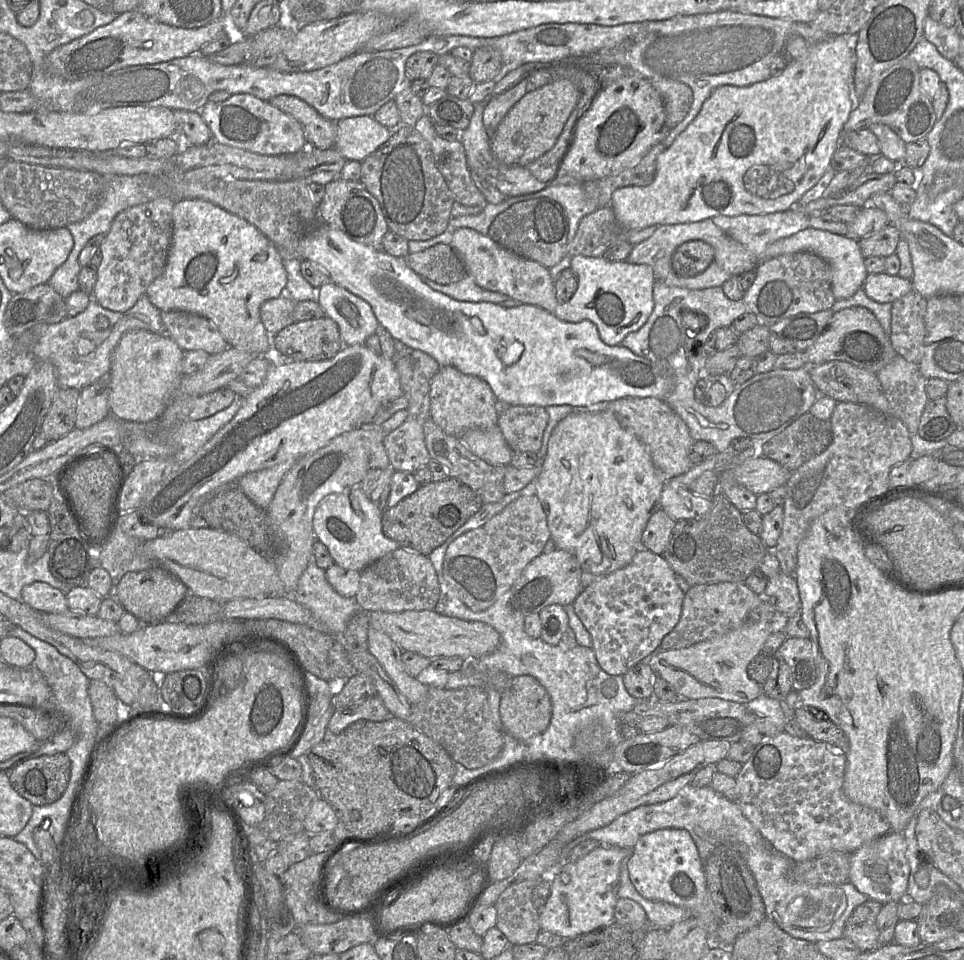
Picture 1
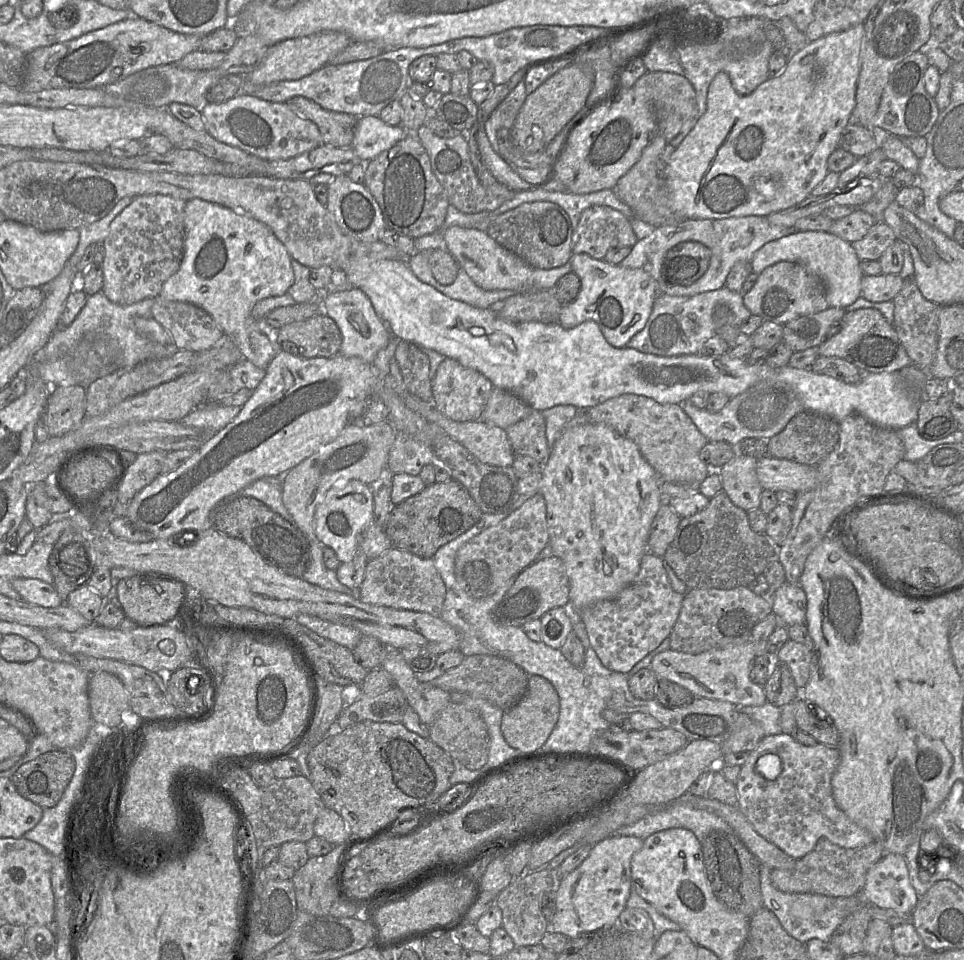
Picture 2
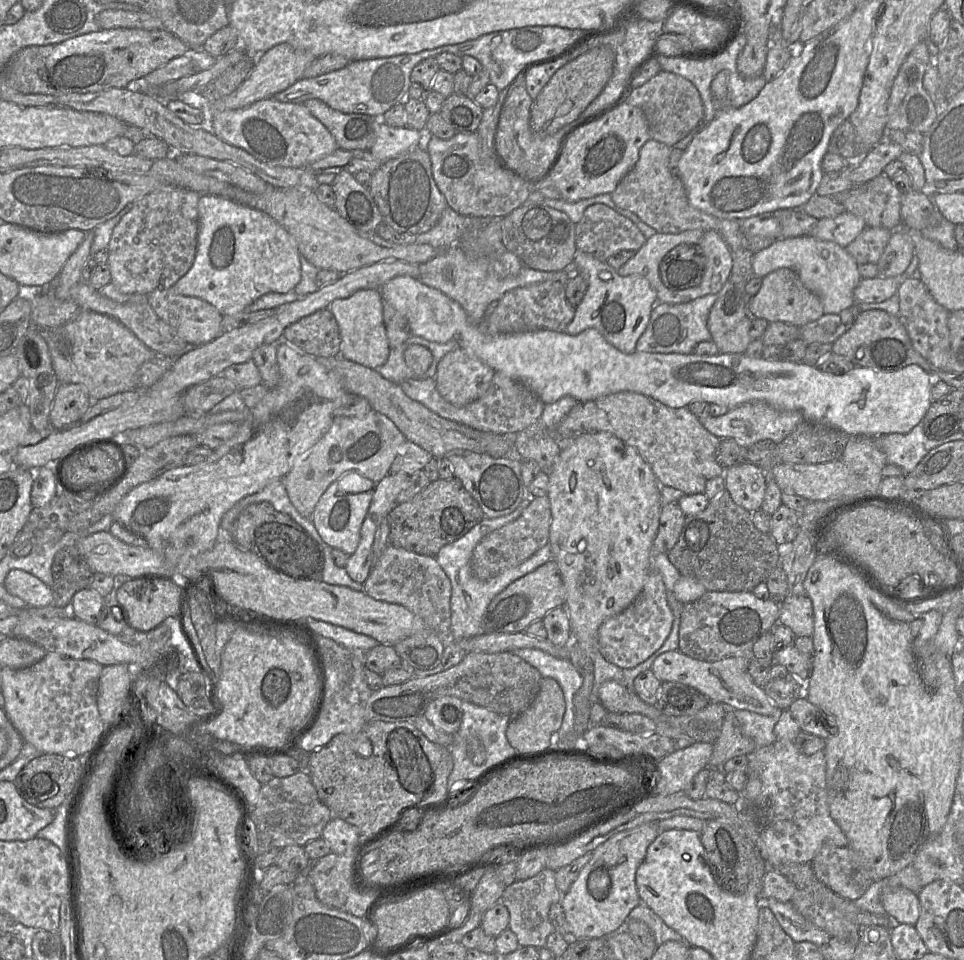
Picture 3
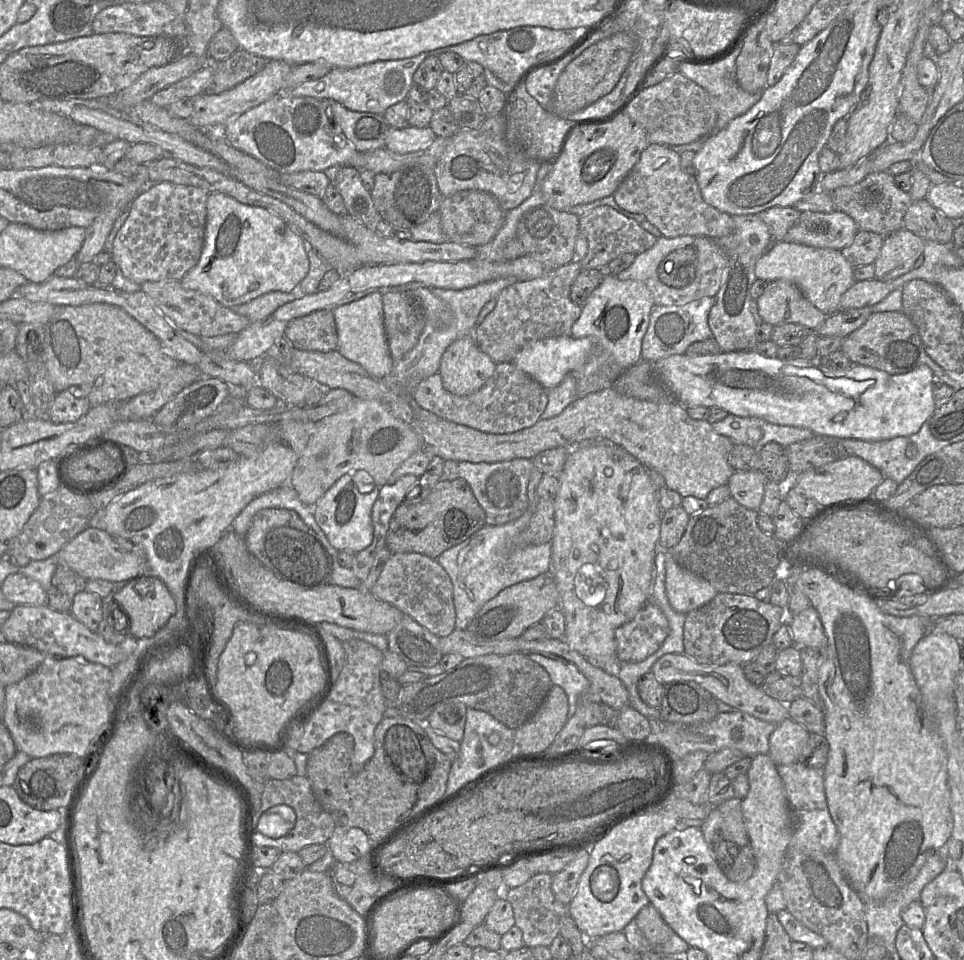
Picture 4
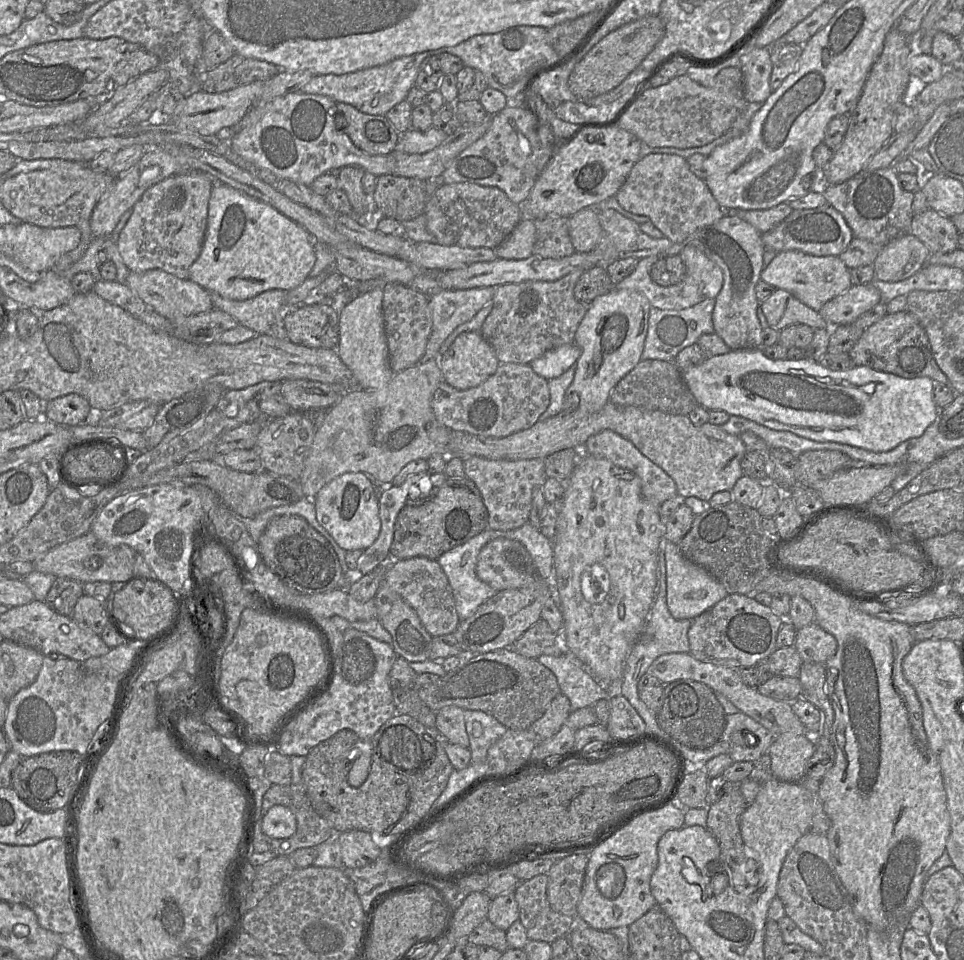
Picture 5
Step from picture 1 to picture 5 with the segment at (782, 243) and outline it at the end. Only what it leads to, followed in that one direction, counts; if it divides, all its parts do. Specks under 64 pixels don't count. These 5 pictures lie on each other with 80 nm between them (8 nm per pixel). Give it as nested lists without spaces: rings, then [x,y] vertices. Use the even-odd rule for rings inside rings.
[[[789,250],[776,254],[771,263],[763,268],[761,280],[776,289],[790,292],[801,302],[819,312],[828,301],[846,292],[852,286],[850,270],[839,256],[814,256],[797,250]]]

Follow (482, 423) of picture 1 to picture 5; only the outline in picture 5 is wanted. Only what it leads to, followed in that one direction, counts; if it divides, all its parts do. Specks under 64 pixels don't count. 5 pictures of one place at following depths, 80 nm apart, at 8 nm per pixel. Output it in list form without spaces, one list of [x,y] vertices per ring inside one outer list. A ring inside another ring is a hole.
[[[480,332],[461,333],[440,357],[443,380],[458,390],[468,390],[495,374],[500,362]]]

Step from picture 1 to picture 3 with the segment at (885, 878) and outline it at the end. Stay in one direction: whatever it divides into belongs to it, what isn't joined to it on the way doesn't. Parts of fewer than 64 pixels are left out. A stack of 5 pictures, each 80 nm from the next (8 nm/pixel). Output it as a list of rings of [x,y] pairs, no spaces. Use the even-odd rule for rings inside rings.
[[[895,887],[882,896],[887,914],[898,923],[915,925],[920,915],[918,894],[904,887]]]

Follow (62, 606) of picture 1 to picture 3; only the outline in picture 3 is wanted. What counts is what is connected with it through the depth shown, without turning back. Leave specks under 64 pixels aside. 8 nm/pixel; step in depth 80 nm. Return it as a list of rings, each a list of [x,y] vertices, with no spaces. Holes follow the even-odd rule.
[[[11,570],[4,582],[6,590],[25,601],[28,607],[52,605],[52,588],[23,570]]]

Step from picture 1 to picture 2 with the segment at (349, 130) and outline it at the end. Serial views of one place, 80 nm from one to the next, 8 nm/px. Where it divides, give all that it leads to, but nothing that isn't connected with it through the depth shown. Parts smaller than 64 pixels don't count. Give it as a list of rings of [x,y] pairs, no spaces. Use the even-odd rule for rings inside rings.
[[[378,116],[359,117],[351,149],[366,163],[391,148],[409,132],[403,126],[391,126]]]

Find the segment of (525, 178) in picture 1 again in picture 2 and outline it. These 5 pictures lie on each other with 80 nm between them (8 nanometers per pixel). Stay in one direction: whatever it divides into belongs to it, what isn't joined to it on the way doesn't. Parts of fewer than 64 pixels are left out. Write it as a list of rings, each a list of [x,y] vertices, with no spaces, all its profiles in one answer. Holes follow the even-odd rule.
[[[477,124],[475,126],[475,138],[477,142],[477,146],[479,148],[479,152],[481,155],[481,160],[492,176],[496,179],[497,182],[505,185],[509,189],[513,190],[514,192],[526,191],[533,188],[538,188],[538,185],[531,185],[530,183],[526,182],[522,179],[516,172],[514,172],[511,167],[494,151],[489,138],[485,132],[483,126]]]

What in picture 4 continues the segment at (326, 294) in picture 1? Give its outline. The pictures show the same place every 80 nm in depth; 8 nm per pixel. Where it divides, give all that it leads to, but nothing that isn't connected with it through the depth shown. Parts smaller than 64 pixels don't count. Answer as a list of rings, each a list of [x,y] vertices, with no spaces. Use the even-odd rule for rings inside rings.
[[[374,292],[333,310],[338,335],[337,351],[348,360],[361,365],[378,379],[387,379],[394,361],[384,328],[383,294]]]

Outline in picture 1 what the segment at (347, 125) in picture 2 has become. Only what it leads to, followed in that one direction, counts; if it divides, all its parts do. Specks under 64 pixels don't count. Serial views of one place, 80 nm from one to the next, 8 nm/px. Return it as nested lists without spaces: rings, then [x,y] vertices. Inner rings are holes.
[[[278,95],[268,102],[302,125],[307,146],[321,150],[334,148],[337,136],[335,121],[324,118],[309,104],[293,95]]]

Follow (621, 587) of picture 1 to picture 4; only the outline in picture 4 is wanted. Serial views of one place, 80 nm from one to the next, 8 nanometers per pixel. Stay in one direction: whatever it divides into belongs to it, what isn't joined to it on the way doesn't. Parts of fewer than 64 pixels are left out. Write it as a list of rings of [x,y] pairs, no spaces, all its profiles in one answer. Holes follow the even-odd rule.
[[[648,601],[630,621],[615,630],[618,661],[643,661],[660,648],[669,629],[669,622],[661,609]]]

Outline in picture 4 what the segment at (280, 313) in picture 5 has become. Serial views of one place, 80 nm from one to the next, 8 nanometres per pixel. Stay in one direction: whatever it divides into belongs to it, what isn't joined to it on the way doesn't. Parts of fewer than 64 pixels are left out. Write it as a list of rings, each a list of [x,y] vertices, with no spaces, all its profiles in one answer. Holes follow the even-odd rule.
[[[297,290],[289,293],[273,291],[231,309],[248,318],[251,323],[255,323],[265,320],[279,307],[299,299],[304,295],[306,294],[303,294],[300,291],[297,293]]]

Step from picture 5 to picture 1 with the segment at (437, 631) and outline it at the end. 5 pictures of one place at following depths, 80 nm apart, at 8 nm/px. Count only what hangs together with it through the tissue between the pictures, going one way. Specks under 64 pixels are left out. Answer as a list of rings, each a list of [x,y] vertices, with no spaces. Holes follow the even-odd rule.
[[[403,547],[385,555],[361,572],[360,587],[355,596],[362,611],[388,613],[434,610],[439,598],[440,584],[429,557]]]

